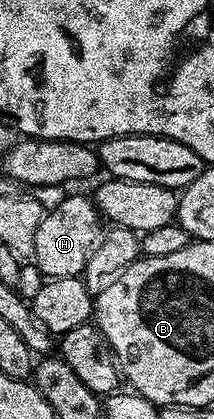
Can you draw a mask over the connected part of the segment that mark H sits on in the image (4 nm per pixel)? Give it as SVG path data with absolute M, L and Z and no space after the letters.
M64 195L59 204L44 215L41 226L37 226L33 263L47 278L82 277L83 268L91 256L91 249L99 243L101 235L99 224L101 225L99 209L95 207L95 201L90 195Z

